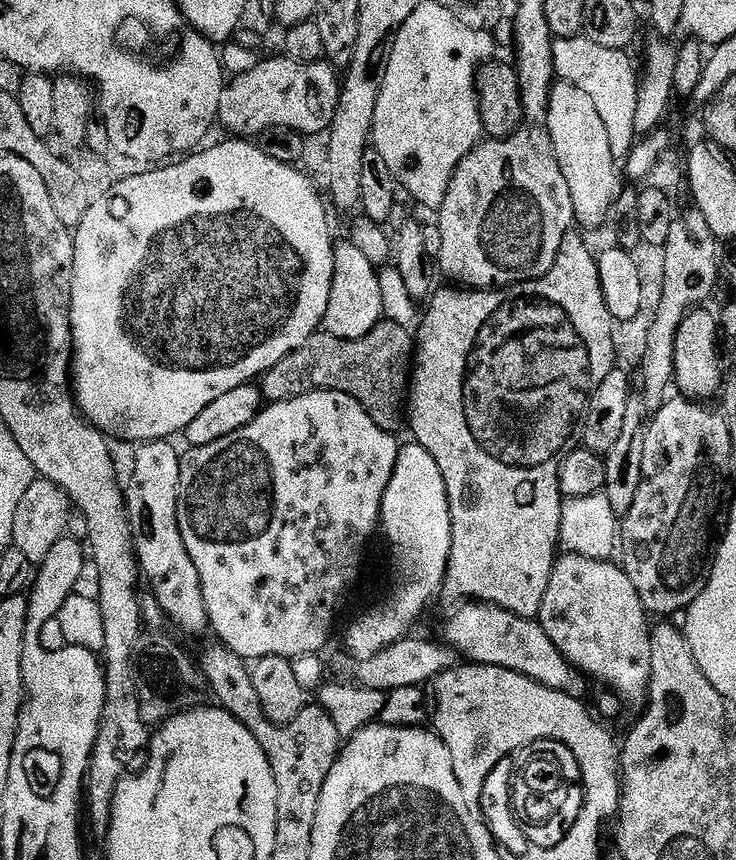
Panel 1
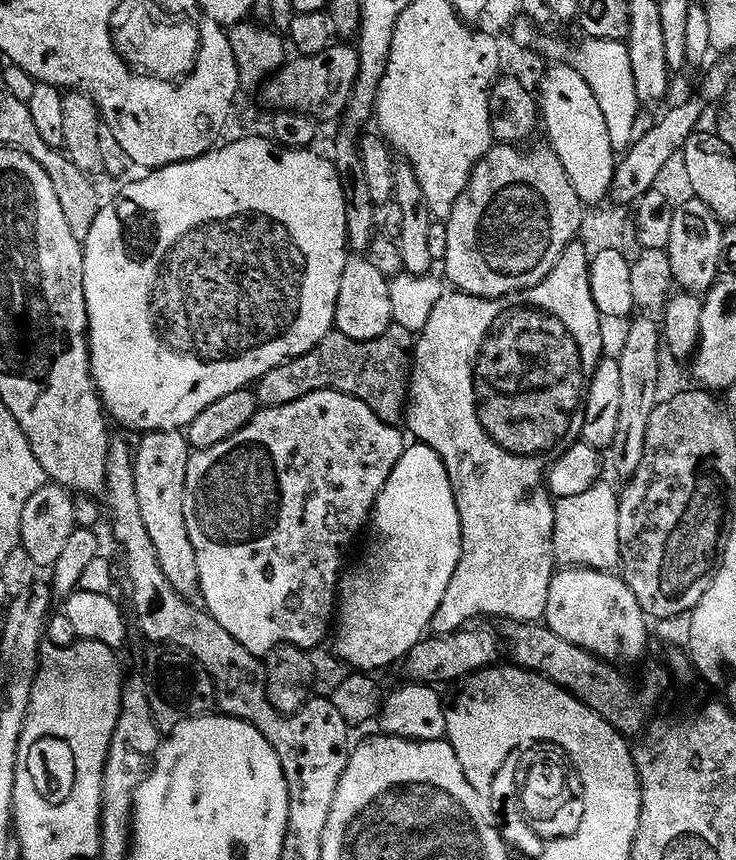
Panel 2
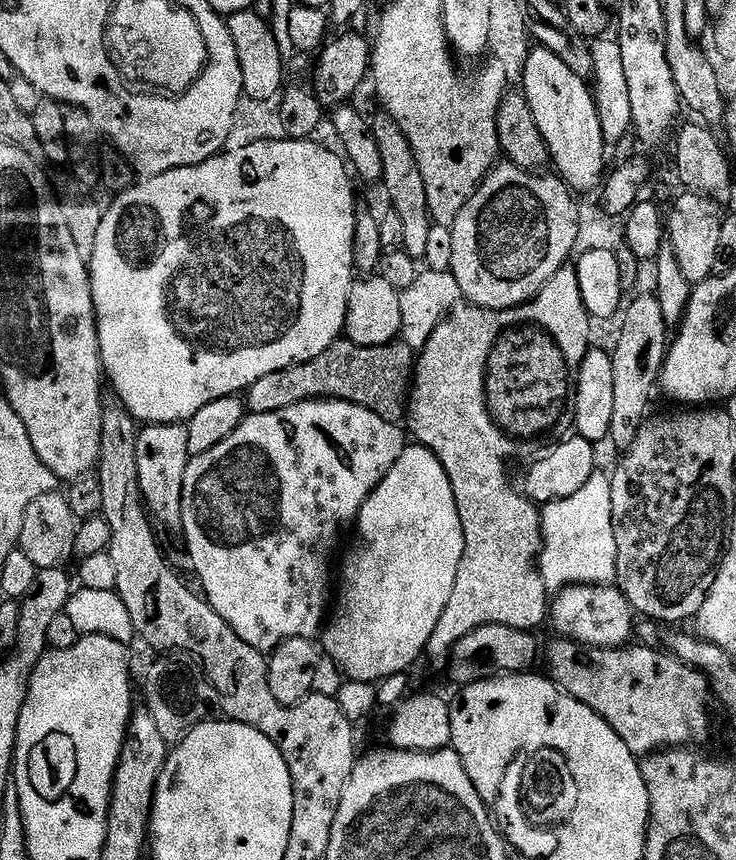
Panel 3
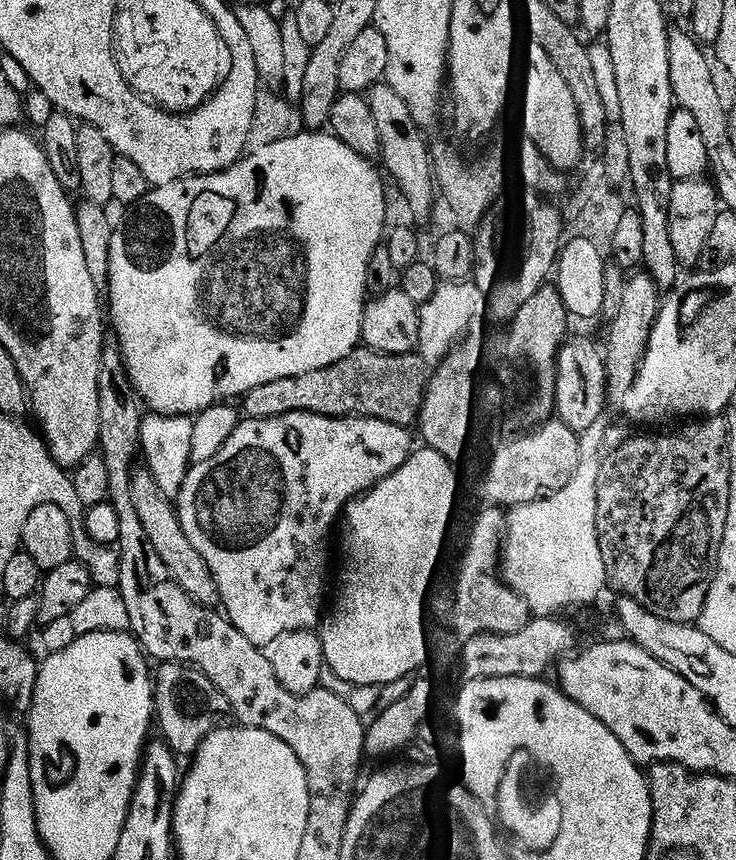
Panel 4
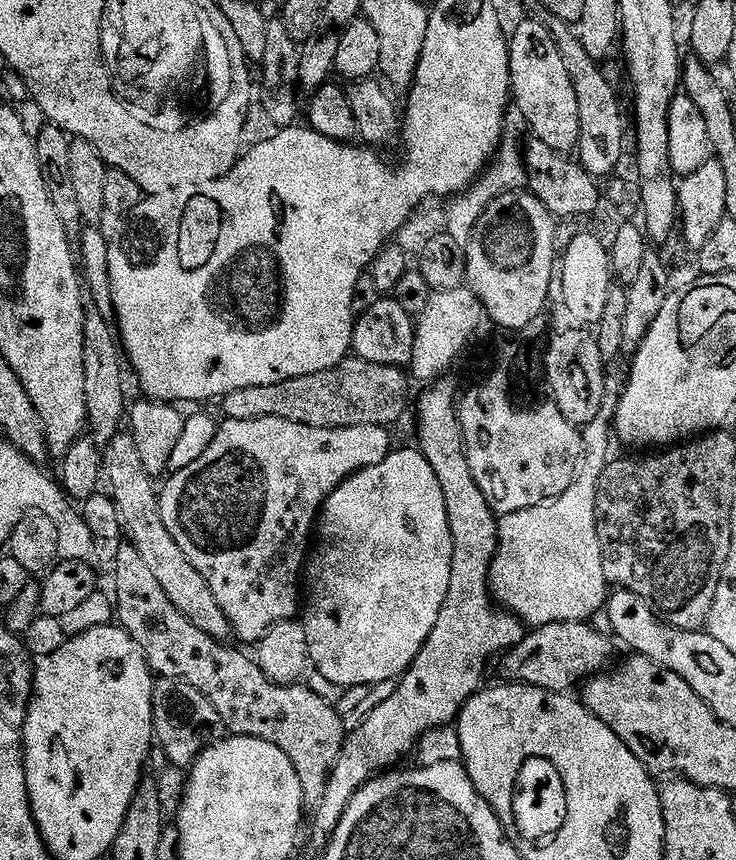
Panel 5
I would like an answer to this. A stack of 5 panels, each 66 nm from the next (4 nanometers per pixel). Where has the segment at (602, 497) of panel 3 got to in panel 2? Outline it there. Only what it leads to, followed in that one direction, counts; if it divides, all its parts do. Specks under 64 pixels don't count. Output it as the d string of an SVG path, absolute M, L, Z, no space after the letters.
M607 482L595 484L586 494L574 494L556 504L556 534L554 536L557 565L569 568L593 568L612 572L622 564L620 555L620 525L622 503Z

